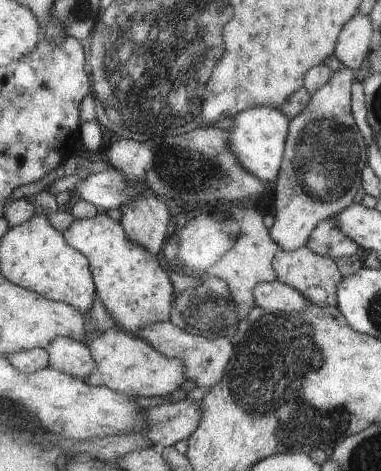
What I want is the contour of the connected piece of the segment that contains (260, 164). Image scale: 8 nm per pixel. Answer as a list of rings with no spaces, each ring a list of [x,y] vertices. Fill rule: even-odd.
[[[259,106],[248,107],[240,113],[236,113],[233,127],[228,131],[228,149],[236,157],[236,161],[248,170],[248,173],[260,179],[260,181],[274,181],[278,178],[283,164],[283,154],[286,152],[287,136],[290,132],[291,121],[280,109]]]

